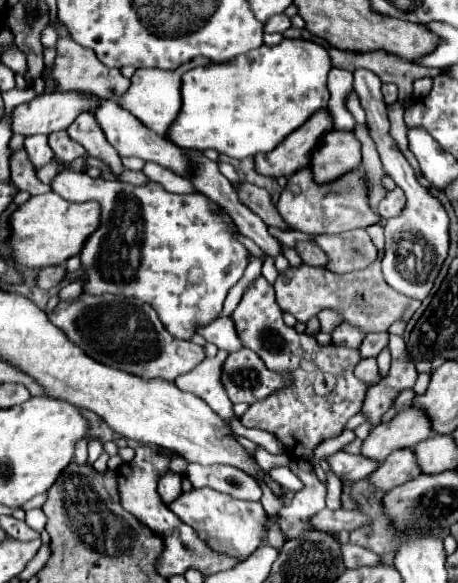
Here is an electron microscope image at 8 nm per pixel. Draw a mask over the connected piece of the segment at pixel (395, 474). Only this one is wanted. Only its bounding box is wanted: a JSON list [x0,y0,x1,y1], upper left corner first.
[370,449,422,489]

